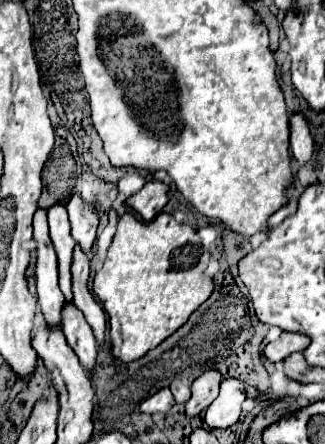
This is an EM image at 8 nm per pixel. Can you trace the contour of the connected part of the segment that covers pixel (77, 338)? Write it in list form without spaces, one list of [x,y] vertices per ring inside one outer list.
[[[65,304],[63,308],[63,334],[67,338],[67,344],[77,354],[79,364],[91,376],[97,364],[95,336],[91,334],[91,326],[87,324],[83,312],[71,304]]]

